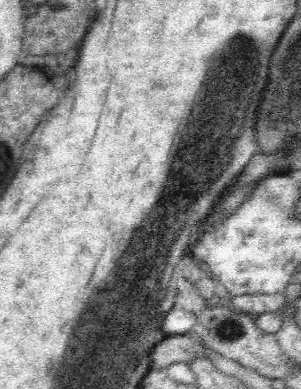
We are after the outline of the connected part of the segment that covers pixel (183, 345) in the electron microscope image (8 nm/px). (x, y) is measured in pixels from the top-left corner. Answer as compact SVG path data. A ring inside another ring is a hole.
M186 335L162 337L151 352L151 367L164 369L178 361L188 363L194 357L204 357L204 352L202 351L204 351L202 344L194 342L194 340L186 337Z

